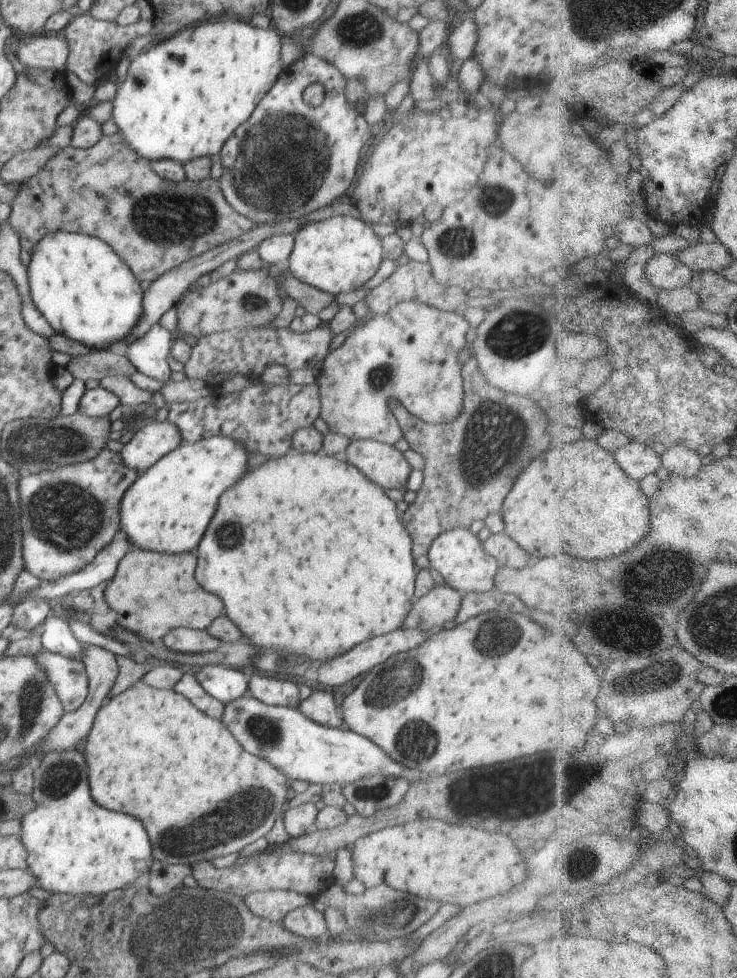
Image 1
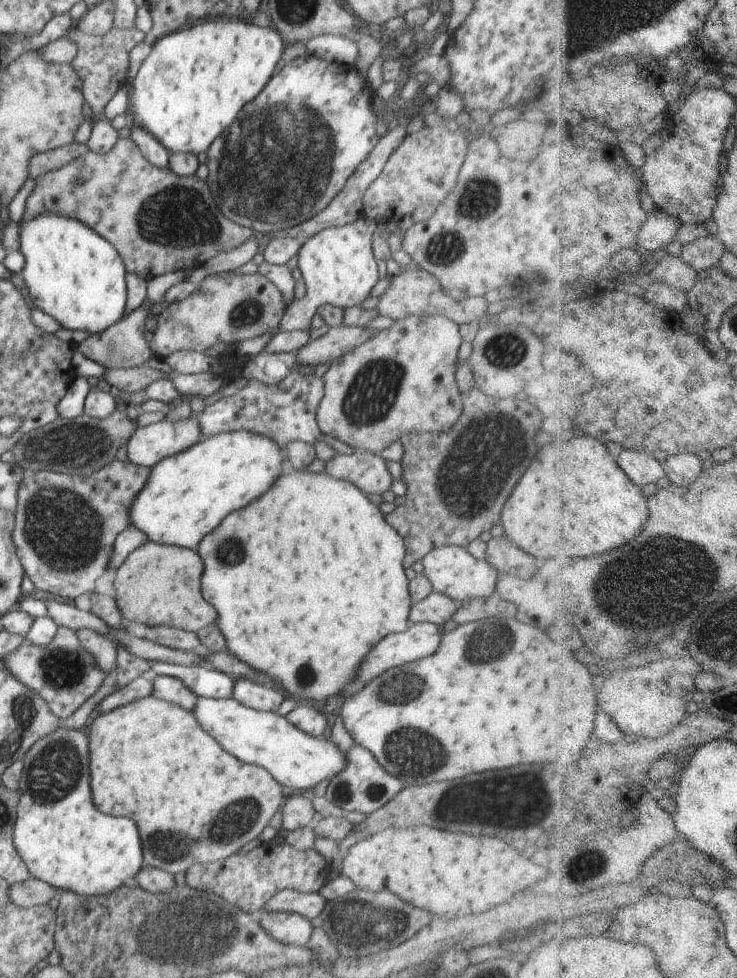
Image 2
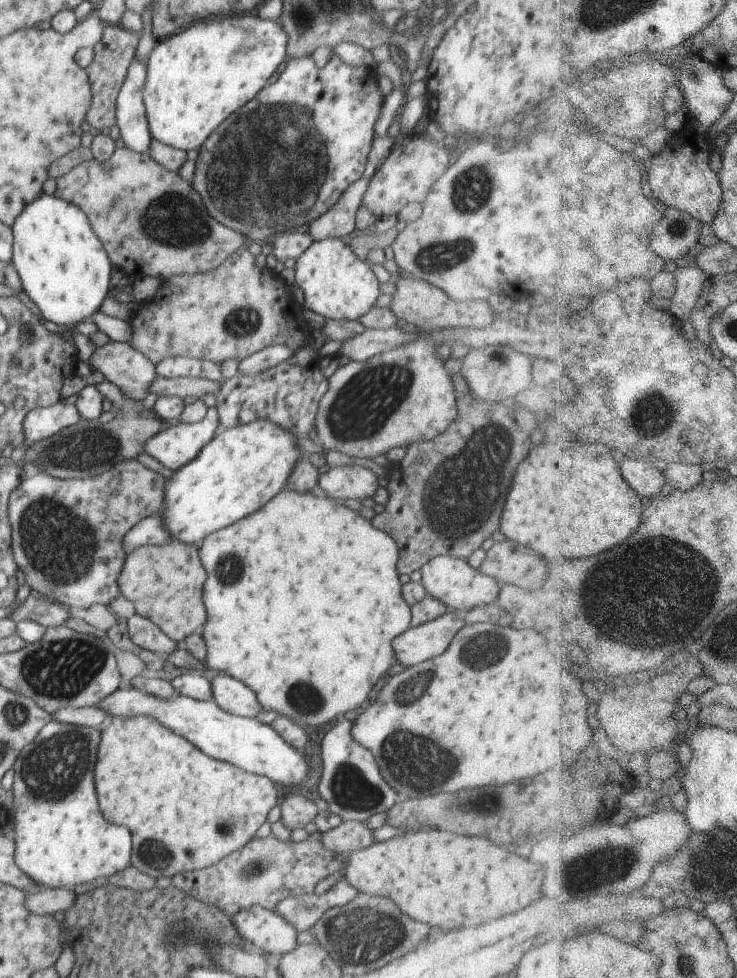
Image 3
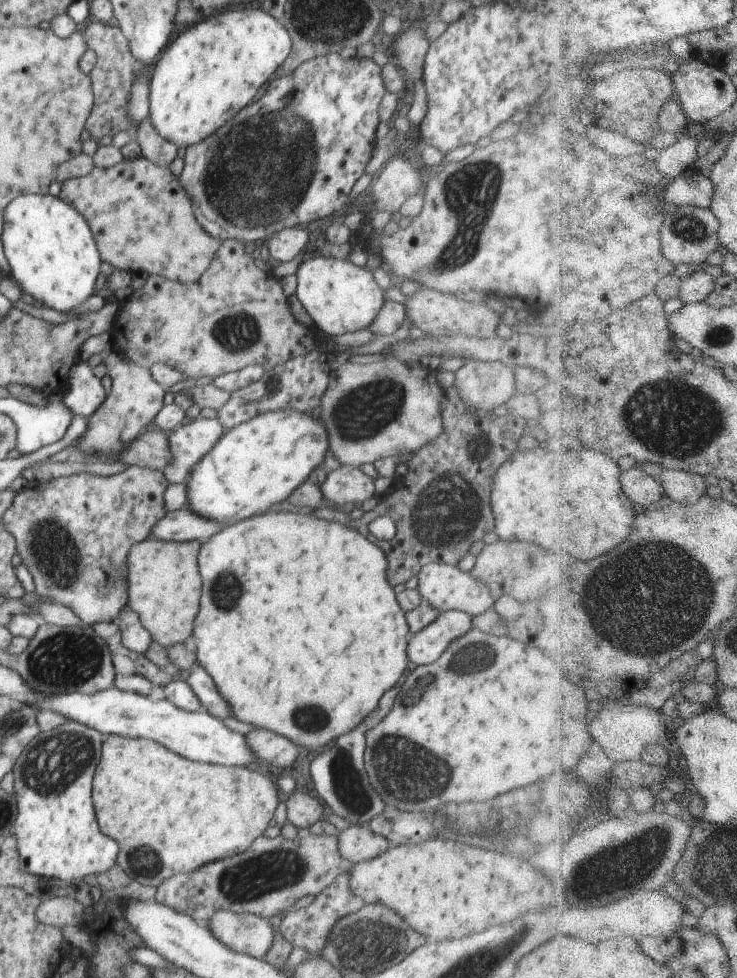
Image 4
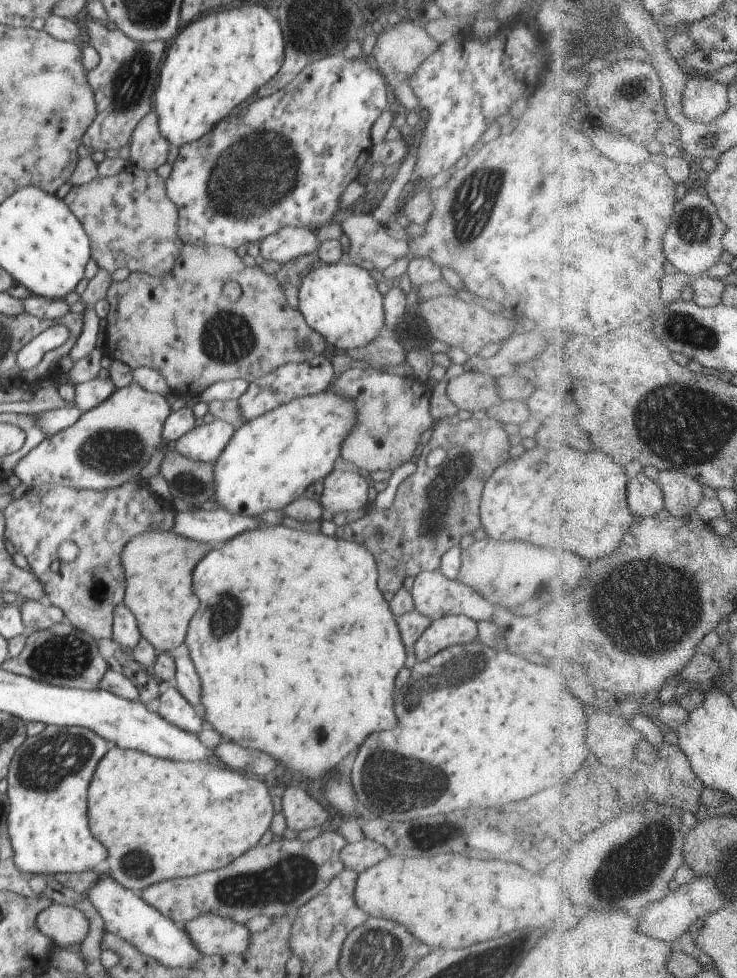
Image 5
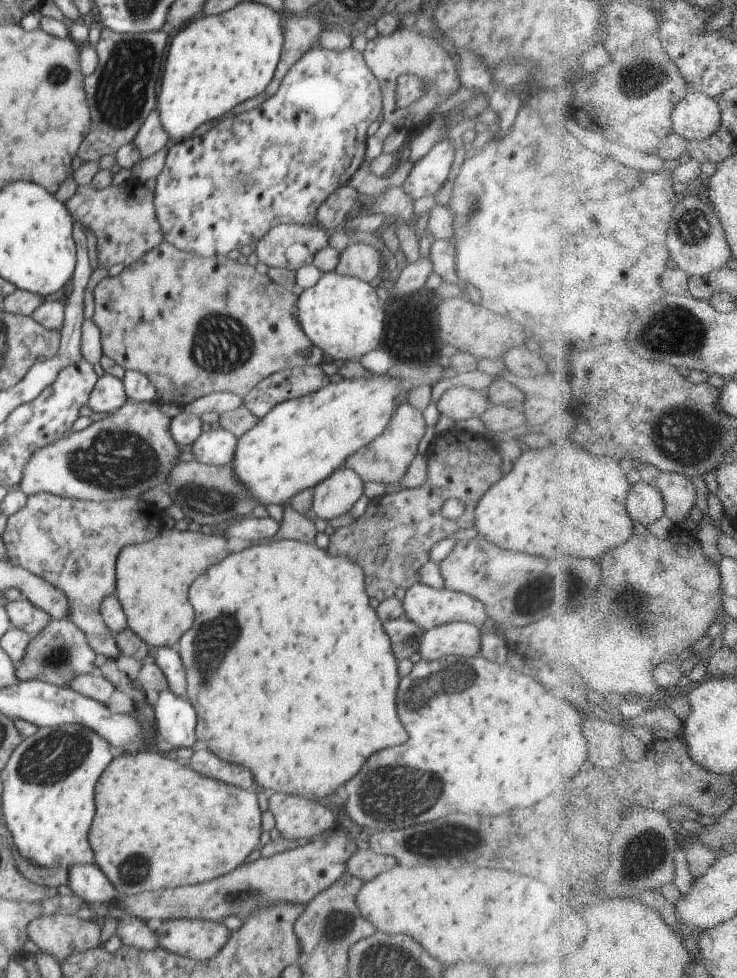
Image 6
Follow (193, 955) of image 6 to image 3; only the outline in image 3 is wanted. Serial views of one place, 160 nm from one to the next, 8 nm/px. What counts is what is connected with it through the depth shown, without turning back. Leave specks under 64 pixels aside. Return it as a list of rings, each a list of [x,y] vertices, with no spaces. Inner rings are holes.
[[[253,906],[231,916],[243,944],[250,943],[264,954],[284,956],[299,944],[297,929],[277,912]]]

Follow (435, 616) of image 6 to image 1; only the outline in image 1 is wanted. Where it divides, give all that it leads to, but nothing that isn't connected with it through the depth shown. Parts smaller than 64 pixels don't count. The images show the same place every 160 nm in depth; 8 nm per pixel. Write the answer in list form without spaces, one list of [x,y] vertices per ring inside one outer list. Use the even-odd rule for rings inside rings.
[[[469,528],[450,529],[438,535],[432,541],[427,556],[429,566],[440,573],[445,584],[462,594],[468,591],[485,593],[494,588],[494,577],[499,568],[497,560],[486,554],[477,534],[472,534]]]

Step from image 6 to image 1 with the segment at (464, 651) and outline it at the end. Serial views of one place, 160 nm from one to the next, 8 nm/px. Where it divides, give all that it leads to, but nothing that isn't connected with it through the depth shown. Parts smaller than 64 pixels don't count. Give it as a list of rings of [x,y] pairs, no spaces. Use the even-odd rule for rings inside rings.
[[[400,627],[381,637],[368,639],[367,641],[357,644],[346,654],[322,663],[318,669],[318,681],[327,689],[342,686],[342,684],[354,680],[356,676],[360,676],[363,672],[368,673],[369,670],[372,670],[372,668],[376,666],[376,664],[386,662],[386,660],[391,656],[394,656],[394,654],[419,647],[431,633],[432,632],[428,632],[424,629],[404,629]]]

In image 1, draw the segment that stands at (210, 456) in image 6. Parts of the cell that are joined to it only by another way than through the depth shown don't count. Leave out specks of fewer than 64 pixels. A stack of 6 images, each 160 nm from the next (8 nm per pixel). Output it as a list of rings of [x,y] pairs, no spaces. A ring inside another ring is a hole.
[[[168,420],[141,423],[124,436],[120,454],[124,465],[141,474],[182,442],[179,428]]]

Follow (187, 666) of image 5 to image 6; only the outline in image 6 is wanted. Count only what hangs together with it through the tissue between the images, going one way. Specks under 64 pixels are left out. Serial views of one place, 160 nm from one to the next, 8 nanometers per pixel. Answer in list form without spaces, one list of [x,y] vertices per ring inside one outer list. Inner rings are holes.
[[[161,646],[150,648],[150,655],[167,678],[169,690],[180,698],[186,698],[185,665],[180,658],[177,647]]]

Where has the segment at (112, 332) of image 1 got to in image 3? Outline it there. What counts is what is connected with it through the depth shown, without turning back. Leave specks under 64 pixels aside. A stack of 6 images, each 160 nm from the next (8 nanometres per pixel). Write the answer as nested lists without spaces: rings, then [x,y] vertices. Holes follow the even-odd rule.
[[[42,194],[22,209],[11,226],[11,231],[12,263],[19,276],[18,285],[38,306],[43,318],[64,326],[90,320],[91,315],[99,311],[102,301],[108,296],[110,271],[115,264],[109,259],[101,240],[81,207],[74,206],[74,203],[58,198],[55,194]]]

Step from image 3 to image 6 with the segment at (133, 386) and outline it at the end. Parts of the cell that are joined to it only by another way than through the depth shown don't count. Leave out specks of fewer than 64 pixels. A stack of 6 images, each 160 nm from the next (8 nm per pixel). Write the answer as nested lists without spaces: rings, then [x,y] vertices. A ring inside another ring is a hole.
[[[128,402],[112,416],[95,422],[88,428],[70,433],[51,445],[41,448],[30,457],[23,470],[19,484],[24,494],[52,492],[67,499],[83,501],[117,501],[118,498],[137,500],[144,492],[156,488],[165,489],[169,484],[168,473],[180,462],[178,457],[183,448],[173,439],[169,426],[171,419],[158,410],[158,402]]]

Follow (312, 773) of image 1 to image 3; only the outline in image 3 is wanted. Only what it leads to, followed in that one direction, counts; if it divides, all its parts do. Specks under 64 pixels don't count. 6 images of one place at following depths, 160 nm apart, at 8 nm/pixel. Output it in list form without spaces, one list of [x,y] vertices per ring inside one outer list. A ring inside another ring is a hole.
[[[124,683],[103,698],[97,707],[102,709],[110,720],[116,717],[152,717],[213,759],[226,761],[245,771],[268,777],[280,789],[284,788],[284,784],[302,784],[302,780],[308,778],[308,760],[304,758],[304,752],[291,747],[272,726],[258,722],[255,717],[228,714],[213,700],[197,701],[186,695],[163,699]]]

